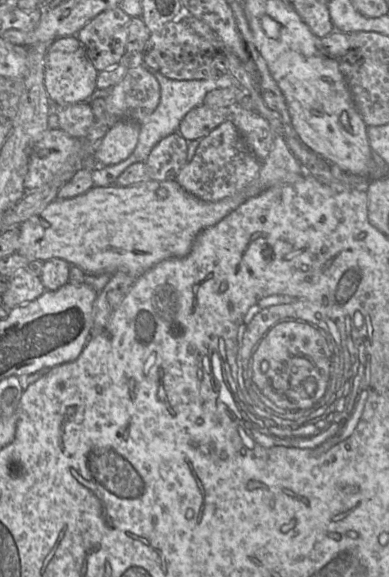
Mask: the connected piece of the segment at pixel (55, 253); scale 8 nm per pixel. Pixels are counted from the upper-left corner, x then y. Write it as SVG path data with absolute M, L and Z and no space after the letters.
M187 16L187 24L217 51L225 54L228 73L239 88L251 97L255 112L264 117L271 127L274 134L273 147L268 157L261 162L258 176L237 194L217 202L207 202L194 197L175 179L149 179L127 187L116 184L108 187L94 186L86 193L73 198L56 198L39 214L19 225L17 253L29 261L63 259L88 274L113 275L124 272L137 279L166 259L187 256L201 231L220 222L248 199L278 184L288 175L306 173L290 151L284 135L279 134L280 114L267 107L262 99L260 73L259 77L253 77L241 60L206 23L193 16Z

